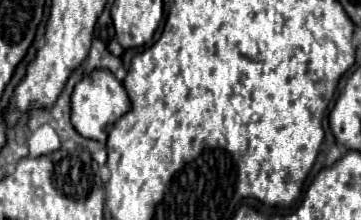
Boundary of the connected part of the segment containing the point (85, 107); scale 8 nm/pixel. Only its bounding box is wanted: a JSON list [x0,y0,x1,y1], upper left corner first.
[71,70,131,142]

